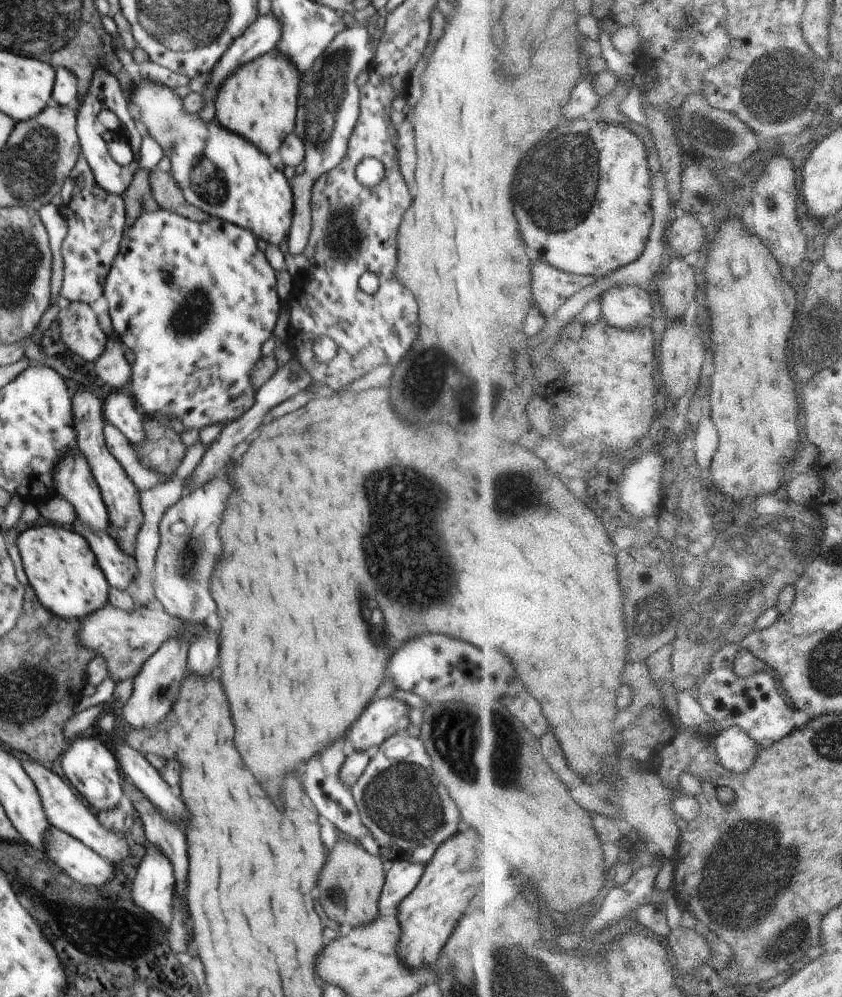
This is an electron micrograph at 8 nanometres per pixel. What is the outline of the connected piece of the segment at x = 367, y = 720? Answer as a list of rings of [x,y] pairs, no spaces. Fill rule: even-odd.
[[[392,696],[372,699],[348,732],[354,750],[370,750],[372,746],[380,746],[398,731],[405,730],[410,723],[409,710],[409,706]]]

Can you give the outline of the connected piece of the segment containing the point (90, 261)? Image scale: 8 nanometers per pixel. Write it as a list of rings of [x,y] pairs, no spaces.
[[[82,152],[78,154],[68,180],[75,182],[70,198],[60,209],[67,222],[67,238],[62,246],[63,278],[61,301],[92,304],[103,295],[106,277],[120,252],[125,229],[125,202],[121,195],[113,195],[97,184],[90,165]]]

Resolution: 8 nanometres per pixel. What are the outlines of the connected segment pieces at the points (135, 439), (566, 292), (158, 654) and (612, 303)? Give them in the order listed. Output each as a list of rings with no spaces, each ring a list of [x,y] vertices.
[[[112,390],[108,393],[103,402],[103,416],[118,427],[131,444],[145,441],[143,417],[136,410],[135,400],[128,390]]]
[[[539,256],[534,258],[534,300],[540,304],[548,318],[553,318],[574,294],[596,284],[596,280],[598,278],[592,275],[562,270]]]
[[[180,633],[168,637],[154,654],[143,662],[138,674],[133,678],[133,691],[123,704],[119,714],[134,729],[155,727],[163,724],[167,714],[177,699],[182,677],[187,673],[189,642]]]
[[[614,285],[599,298],[604,316],[620,328],[630,330],[638,325],[645,326],[654,314],[652,296],[640,285]]]

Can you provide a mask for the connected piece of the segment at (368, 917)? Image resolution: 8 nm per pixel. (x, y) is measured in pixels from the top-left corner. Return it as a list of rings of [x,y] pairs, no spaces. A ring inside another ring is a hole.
[[[345,839],[335,842],[318,878],[318,900],[330,920],[352,927],[375,920],[379,914],[379,896],[385,883],[383,863],[381,855],[370,854],[361,844]]]

